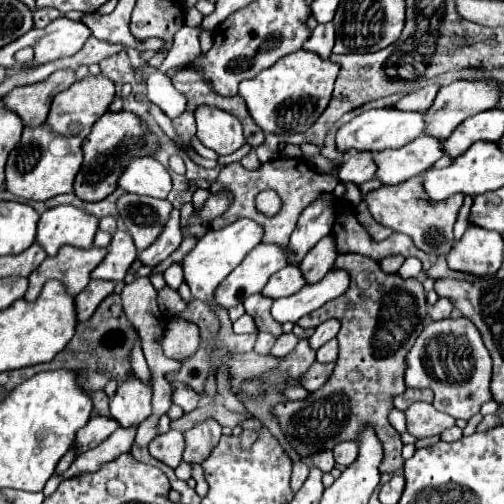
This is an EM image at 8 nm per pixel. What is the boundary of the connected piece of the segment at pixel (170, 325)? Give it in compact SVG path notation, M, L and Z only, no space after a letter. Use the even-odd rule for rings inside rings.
M179 320L167 322L165 334L163 334L165 356L175 358L179 362L189 358L199 346L199 328L195 324L185 322L185 320L181 320L181 322Z

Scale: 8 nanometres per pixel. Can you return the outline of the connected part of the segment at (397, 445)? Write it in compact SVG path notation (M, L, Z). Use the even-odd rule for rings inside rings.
M339 254L331 270L345 270L349 274L349 290L313 314L299 318L297 324L301 328L317 328L329 318L337 318L341 322L337 336L339 358L335 370L321 390L311 392L305 400L277 404L271 414L277 418L281 432L301 458L311 458L321 450L333 450L337 442L357 442L363 428L373 428L385 452L379 472L395 474L403 466L403 444L399 440L399 432L389 424L387 416L393 408L393 398L405 392L405 354L421 334L427 318L425 290L419 280L403 280L399 274L385 274L375 260L361 254Z

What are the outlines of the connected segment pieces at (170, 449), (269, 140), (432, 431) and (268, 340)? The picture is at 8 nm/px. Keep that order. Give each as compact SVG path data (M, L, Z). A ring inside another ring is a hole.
M169 430L161 436L157 436L149 444L149 454L157 458L159 462L167 464L169 468L177 468L181 462L181 454L185 448L185 436L179 430Z
M267 134L265 136L265 144L257 148L257 158L259 158L261 164L265 164L265 162L269 162L273 158L280 157L279 143L280 140L277 135Z
M415 402L415 404L411 404L405 410L405 414L411 414L409 422L407 422L407 430L415 438L435 436L435 434L441 434L445 428L455 426L455 418L453 416L443 416L439 410L435 410L427 402Z
M259 332L259 338L257 338L257 344L255 344L255 352L259 352L259 354L267 354L269 352L269 348L273 346L273 342L275 342L275 336L273 334L269 334L269 332Z

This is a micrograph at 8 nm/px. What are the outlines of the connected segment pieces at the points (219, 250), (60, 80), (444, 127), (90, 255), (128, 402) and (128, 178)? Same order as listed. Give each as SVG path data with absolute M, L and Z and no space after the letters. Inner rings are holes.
M241 218L233 222L231 226L225 226L223 230L209 230L195 246L193 250L181 260L183 266L183 278L185 284L191 288L193 298L201 302L209 302L213 298L215 288L227 278L227 274L243 262L243 258L261 242L263 228L247 218Z
M57 70L43 82L11 90L3 102L9 110L19 114L25 126L39 126L47 120L55 94L69 88L75 80L75 70Z
M457 80L449 86L443 86L425 112L425 136L433 136L437 140L445 140L465 118L489 110L497 104L497 86L493 82L469 82Z
M61 246L53 258L45 258L45 262L29 276L29 290L25 294L25 300L33 302L41 294L41 288L47 280L63 282L69 294L77 296L89 284L91 272L105 258L105 254L107 248L97 246L91 246L87 250Z
M131 374L119 384L117 394L111 398L111 416L123 428L137 428L145 418L151 416L151 384L143 384L135 374Z
M133 158L119 178L119 186L131 194L167 198L171 190L171 176L169 170L155 158Z

